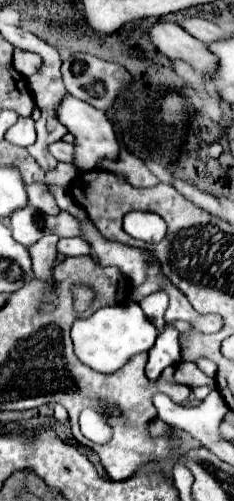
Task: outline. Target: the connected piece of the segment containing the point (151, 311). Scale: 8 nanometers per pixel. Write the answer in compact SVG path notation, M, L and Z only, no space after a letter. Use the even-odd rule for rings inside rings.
M155 292L155 294L149 294L145 298L141 298L137 304L141 306L143 314L149 318L149 322L157 328L157 332L163 332L165 330L165 320L163 320L163 314L167 310L167 302L169 298L165 296L165 292Z

